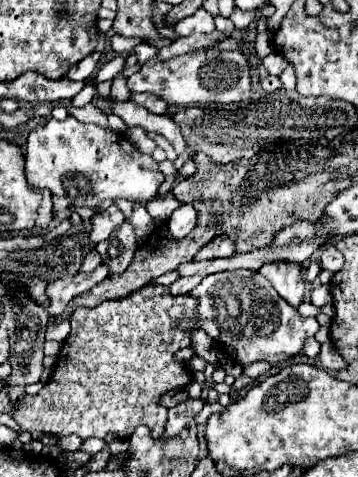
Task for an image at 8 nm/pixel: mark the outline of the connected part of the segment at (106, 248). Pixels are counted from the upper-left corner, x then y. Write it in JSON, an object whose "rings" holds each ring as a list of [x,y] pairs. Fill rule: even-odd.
{"rings":[[[124,220],[124,226],[116,228],[110,234],[110,238],[106,238],[96,246],[96,250],[102,254],[102,262],[110,268],[110,274],[118,274],[124,272],[132,262],[136,246],[138,244],[134,226],[128,220]]]}

